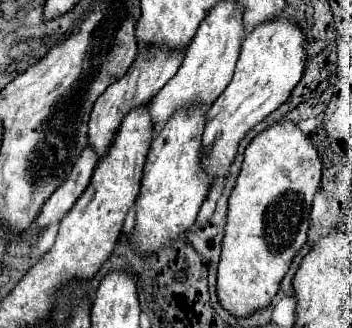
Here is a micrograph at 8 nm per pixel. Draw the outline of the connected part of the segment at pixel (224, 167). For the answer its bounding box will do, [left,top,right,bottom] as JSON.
[202,17,306,177]

